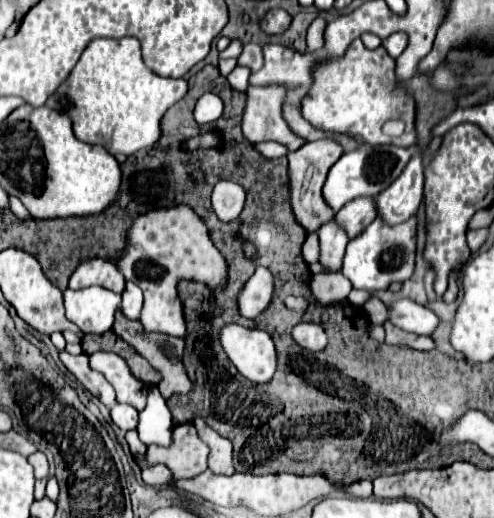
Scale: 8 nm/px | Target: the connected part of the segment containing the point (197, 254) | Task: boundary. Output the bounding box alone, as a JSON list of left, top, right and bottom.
[118,206,226,336]

